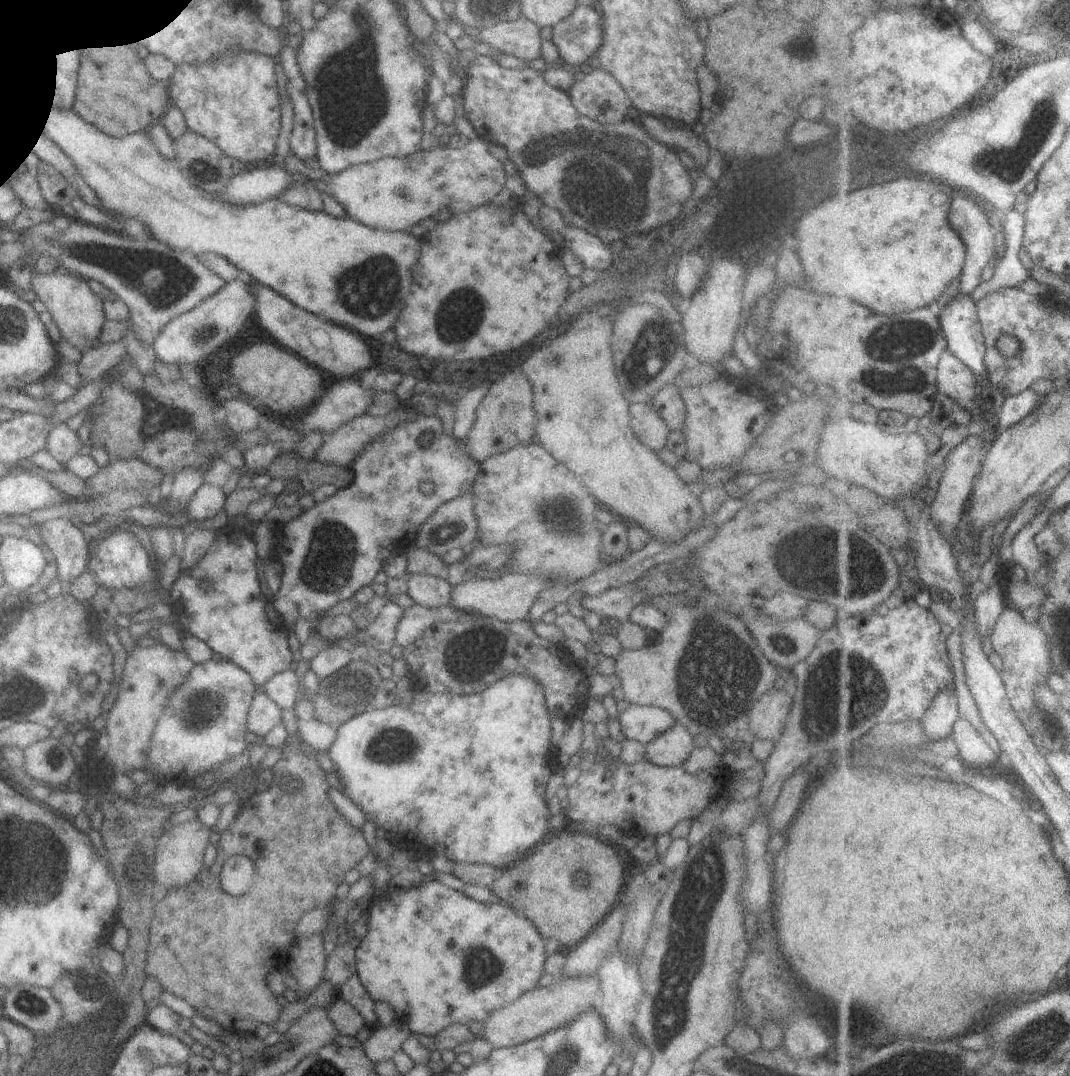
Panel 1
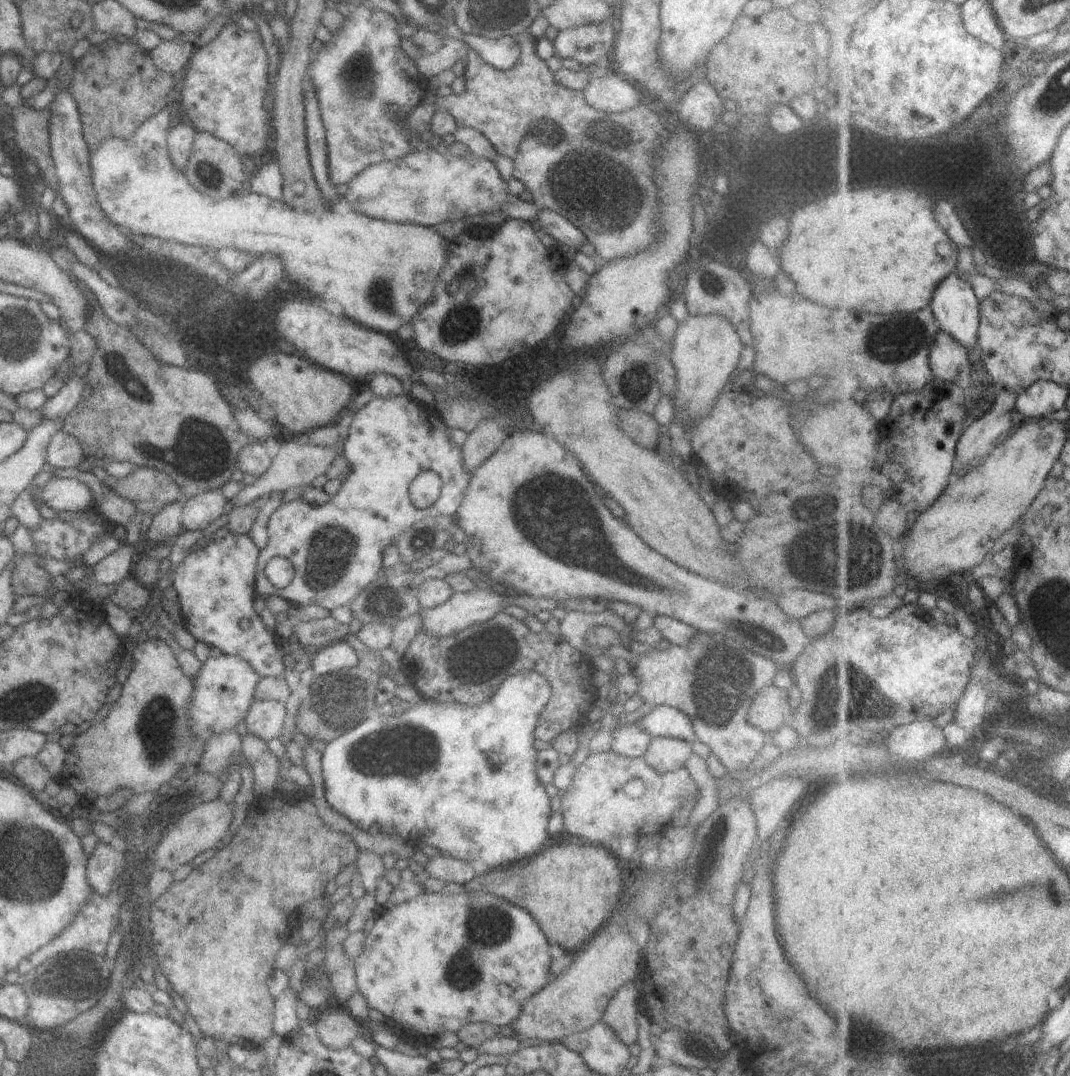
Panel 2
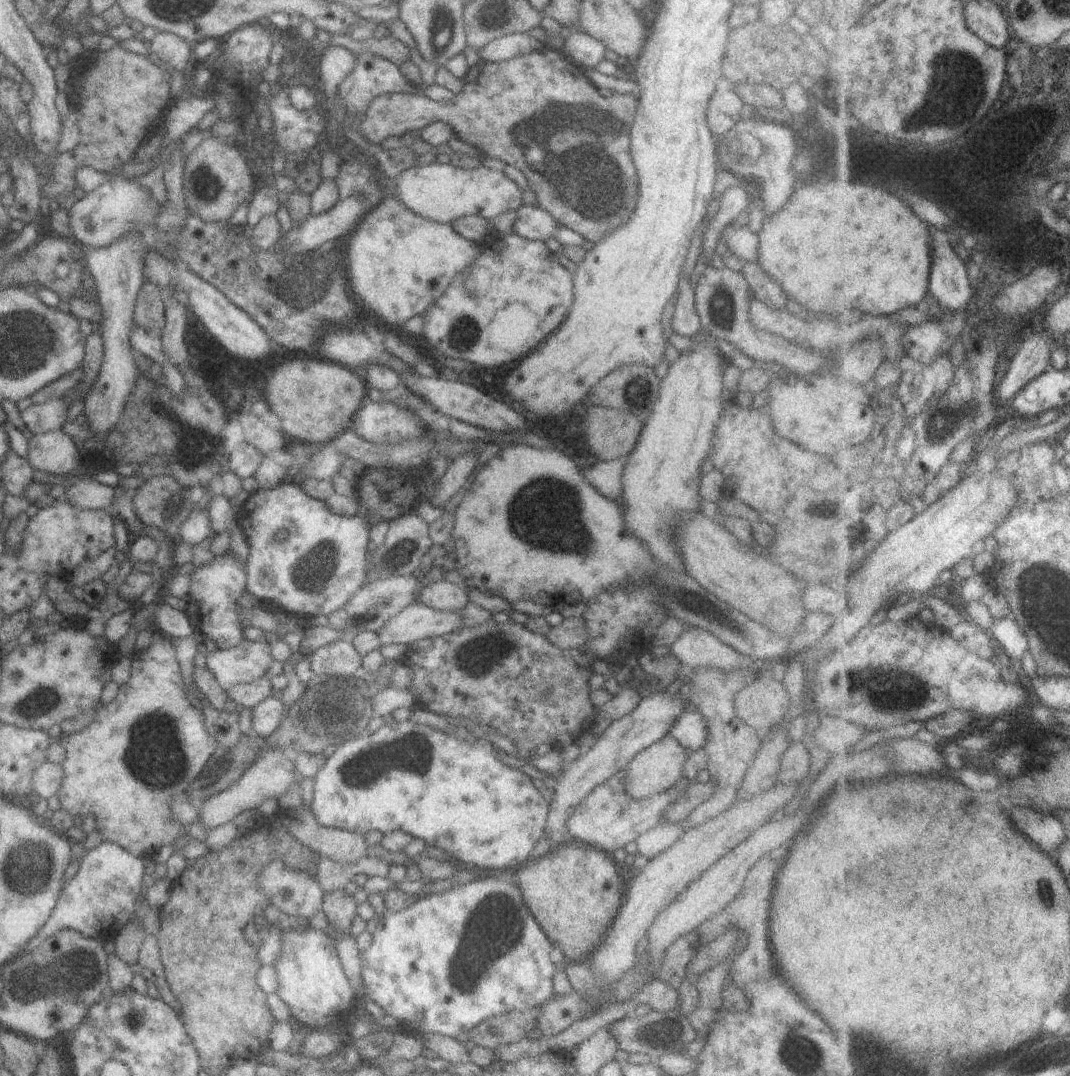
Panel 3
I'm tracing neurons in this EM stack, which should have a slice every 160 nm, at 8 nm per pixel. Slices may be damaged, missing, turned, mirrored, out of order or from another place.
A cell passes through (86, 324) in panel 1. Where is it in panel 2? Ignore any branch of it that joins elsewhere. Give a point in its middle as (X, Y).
(12, 261)

